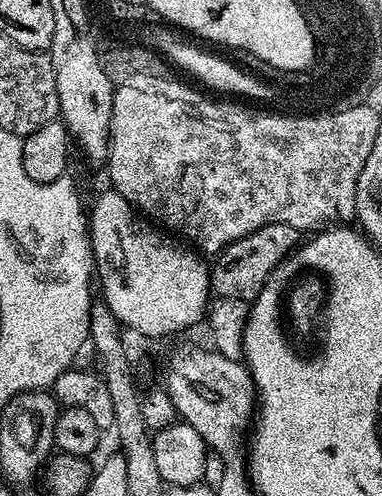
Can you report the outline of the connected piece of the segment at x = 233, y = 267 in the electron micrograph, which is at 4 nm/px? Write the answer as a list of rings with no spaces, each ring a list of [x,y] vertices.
[[[262,225],[262,229],[258,229],[254,233],[250,233],[246,237],[242,237],[238,241],[228,244],[223,251],[215,256],[216,264],[213,262],[210,267],[210,287],[217,296],[222,298],[242,298],[246,300],[255,299],[257,293],[264,288],[264,283],[277,270],[279,263],[283,264],[288,256],[296,250],[301,242],[302,232],[294,229],[290,225]]]

